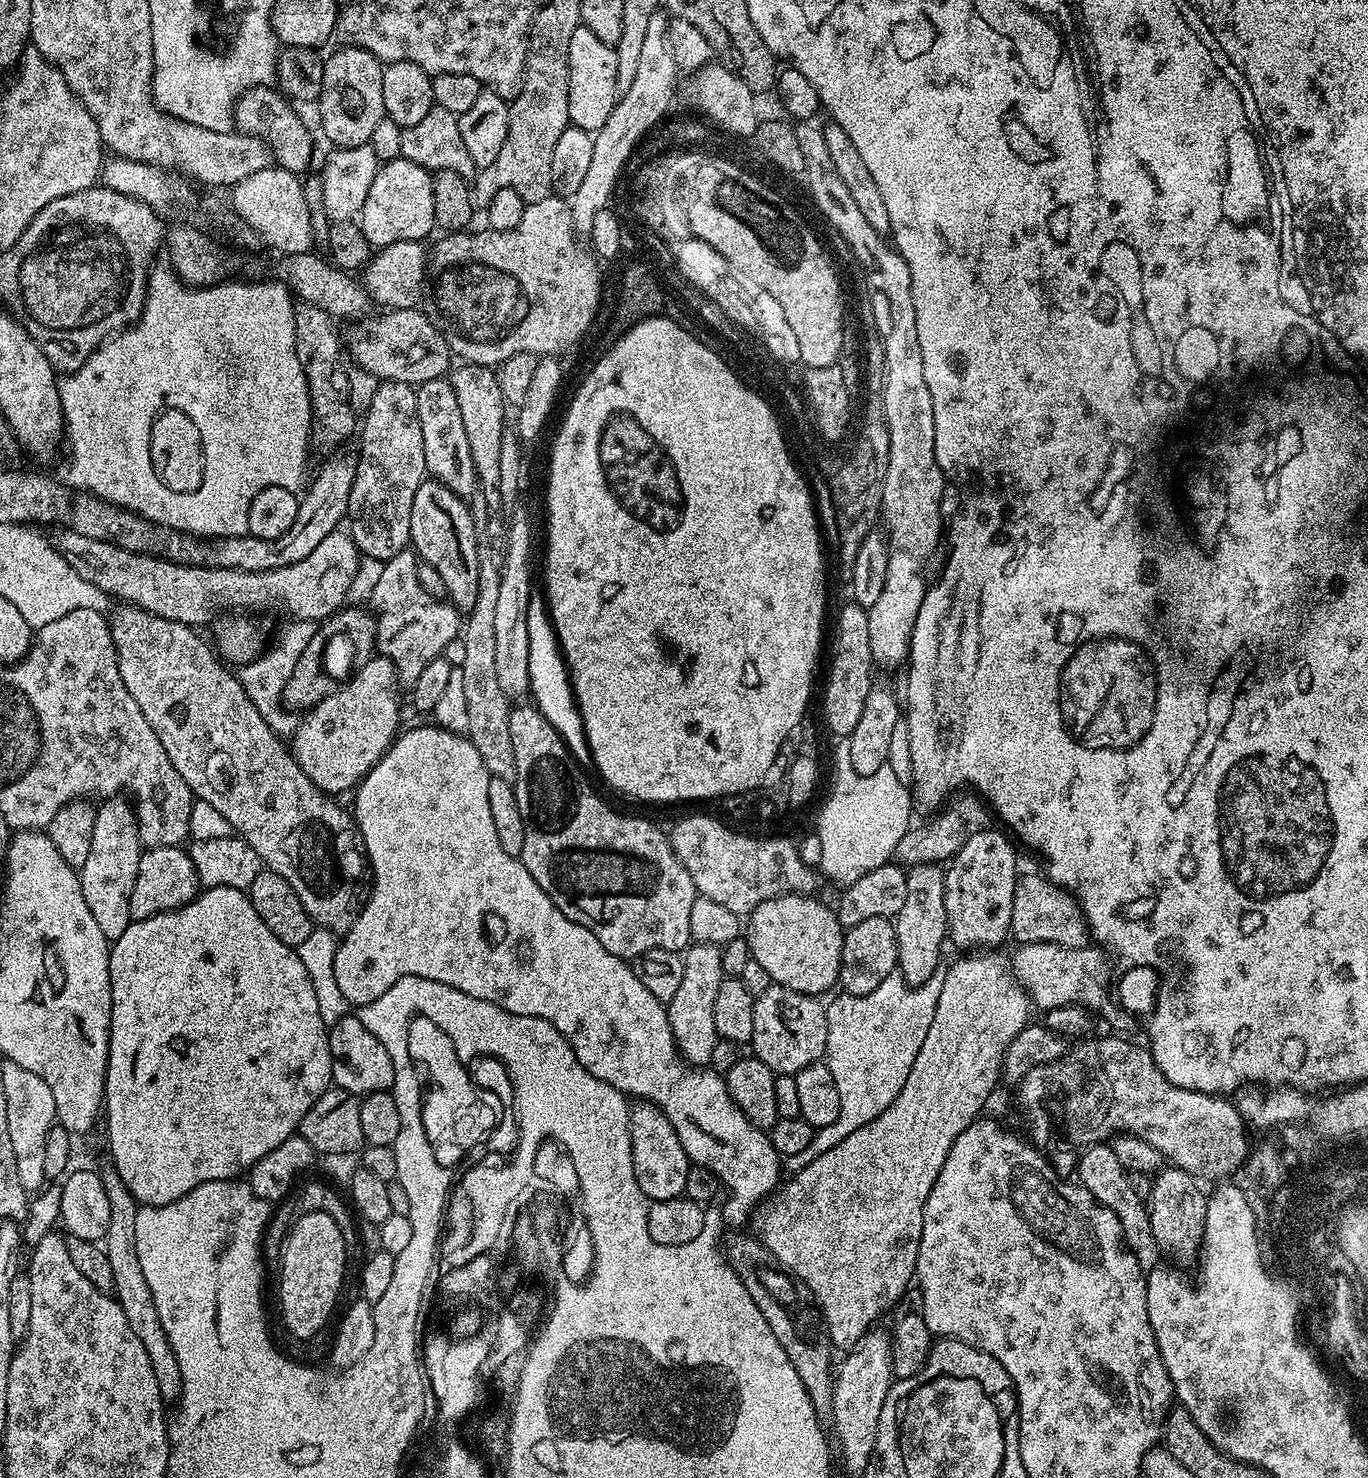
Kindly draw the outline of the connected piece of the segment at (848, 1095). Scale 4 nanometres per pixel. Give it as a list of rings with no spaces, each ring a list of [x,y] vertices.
[[[937,970],[926,982],[911,985],[905,982],[903,976],[893,974],[886,982],[878,985],[878,990],[870,990],[865,996],[850,996],[839,994],[832,1001],[827,1001],[828,1033],[826,1034],[826,1050],[824,1060],[830,1074],[834,1074],[834,1082],[838,1086],[840,1113],[830,1126],[822,1126],[812,1133],[812,1141],[806,1150],[799,1154],[783,1157],[782,1168],[791,1174],[810,1166],[814,1158],[826,1154],[826,1150],[834,1150],[842,1138],[850,1138],[856,1130],[874,1122],[884,1110],[889,1108],[898,1098],[902,1086],[906,1086],[906,1078],[910,1078],[910,1066],[914,1066],[914,1058],[918,1058],[918,1050],[922,1050],[922,1042],[926,1042],[926,1034],[930,1031],[930,1022],[934,1022],[934,1010],[938,1010],[938,994],[942,994],[944,972]]]

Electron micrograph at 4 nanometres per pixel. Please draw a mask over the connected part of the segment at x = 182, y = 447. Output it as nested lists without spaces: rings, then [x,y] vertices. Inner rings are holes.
[[[161,404],[152,413],[152,424],[148,428],[148,468],[153,468],[152,480],[158,478],[161,487],[169,488],[172,496],[196,496],[196,492],[204,488],[204,480],[208,480],[208,440],[204,440],[204,432],[208,432],[208,428],[180,405]],[[193,470],[193,480],[189,484],[182,484],[178,476],[171,476],[171,473],[190,474]]]

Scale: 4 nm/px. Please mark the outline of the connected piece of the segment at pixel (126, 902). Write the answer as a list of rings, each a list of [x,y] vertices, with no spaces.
[[[108,798],[96,808],[94,834],[90,838],[90,858],[78,870],[82,898],[94,914],[102,934],[111,942],[116,940],[132,923],[130,914],[130,890],[134,890],[134,878],[138,878],[138,862],[142,845],[140,825],[136,809],[127,799]]]

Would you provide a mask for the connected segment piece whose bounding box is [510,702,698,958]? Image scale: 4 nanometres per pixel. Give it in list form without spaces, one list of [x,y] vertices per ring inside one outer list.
[[[520,702],[513,707],[510,714],[510,743],[514,745],[514,762],[516,763],[514,787],[518,798],[518,810],[522,810],[522,822],[526,822],[526,843],[522,845],[522,854],[518,859],[520,863],[526,866],[526,870],[532,875],[534,882],[538,882],[538,886],[542,886],[544,893],[551,898],[554,906],[558,906],[558,910],[562,910],[562,914],[566,914],[566,918],[586,926],[586,930],[590,930],[594,934],[594,938],[598,938],[598,942],[602,942],[602,946],[606,946],[606,950],[610,950],[610,954],[635,958],[646,954],[646,950],[654,950],[655,948],[683,953],[692,940],[690,906],[694,906],[698,893],[694,886],[694,878],[690,878],[686,866],[674,854],[669,833],[665,829],[663,832],[658,825],[651,824],[648,820],[639,820],[636,816],[623,816],[622,813],[615,812],[592,789],[592,784],[588,781],[590,780],[589,777],[576,763],[575,758],[564,744],[564,740],[559,736],[558,730],[546,720],[536,704]]]

